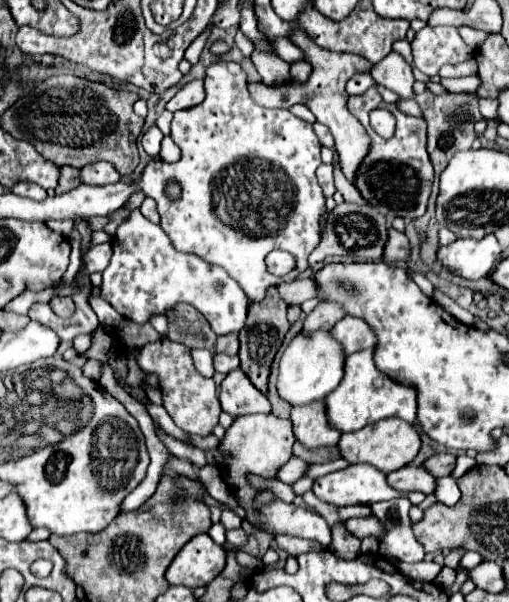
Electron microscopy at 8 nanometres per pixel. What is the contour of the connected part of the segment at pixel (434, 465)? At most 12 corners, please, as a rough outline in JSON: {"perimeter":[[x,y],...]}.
{"perimeter":[[438,453],[424,467],[436,477],[452,475],[456,455]]}

